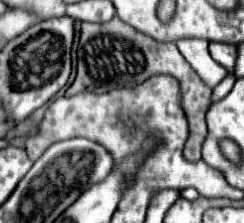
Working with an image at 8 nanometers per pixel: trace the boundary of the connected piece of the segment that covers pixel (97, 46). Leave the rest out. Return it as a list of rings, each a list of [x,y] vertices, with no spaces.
[[[113,18],[113,22],[105,24],[81,24],[81,38],[77,48],[77,78],[67,88],[67,96],[79,94],[79,92],[95,92],[95,82],[101,82],[101,94],[115,90],[115,88],[135,88],[153,74],[169,74],[179,80],[181,86],[181,106],[191,120],[191,154],[185,154],[187,160],[197,162],[201,160],[201,146],[207,138],[207,124],[205,124],[205,112],[209,106],[211,90],[197,78],[197,72],[193,76],[193,68],[187,64],[187,60],[181,56],[175,44],[163,44],[157,42],[137,30],[133,30],[129,24],[121,22],[119,18]]]

